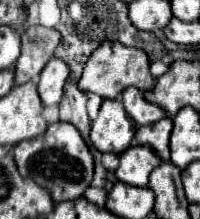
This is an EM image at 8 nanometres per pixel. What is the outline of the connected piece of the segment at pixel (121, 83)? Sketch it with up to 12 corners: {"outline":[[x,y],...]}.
{"outline":[[104,42],[78,80],[82,92],[118,98],[152,90],[144,50]]}

